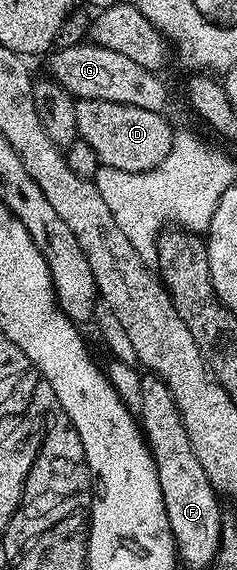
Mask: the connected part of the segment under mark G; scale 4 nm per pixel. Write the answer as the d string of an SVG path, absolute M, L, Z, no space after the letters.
M84 43L77 47L56 48L50 57L50 80L65 87L65 91L80 101L93 99L125 103L129 107L145 107L145 111L153 111L168 119L174 118L175 101L166 83L159 78L160 74L133 63L133 59L117 51L109 51L109 47Z

